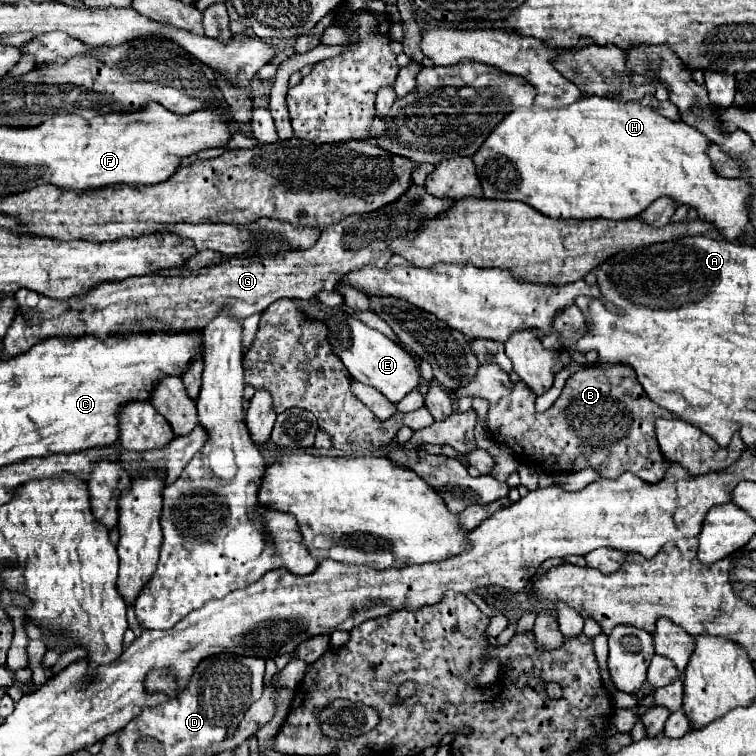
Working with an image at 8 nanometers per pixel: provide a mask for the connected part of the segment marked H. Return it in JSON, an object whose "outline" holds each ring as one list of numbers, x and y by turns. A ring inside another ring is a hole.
{"outline":[[584,96,580,100,576,100,570,106,562,106,562,108,514,108,512,112,508,112,500,124,496,124,496,128,488,134,488,138,484,140,484,144,480,146,480,150,472,156,476,170,478,170,478,178,484,190,484,198,494,198,494,200,522,200,526,204,530,204,532,208,540,210,542,214,548,214,550,218,610,218,610,220,626,220,632,216,642,214,644,208,648,208,656,198,660,198,660,194,672,194,672,198,676,198,678,204,688,204,692,208,698,210,700,218,708,218,708,222,716,222,716,226,720,226,720,232,724,236,724,240,734,242,745,234,745,227,749,222,748,204,748,184,740,182,740,180,728,180,718,176,712,170,710,158,706,156,706,148,708,148,708,140,704,140,704,134,700,134,698,130,694,130,692,126,688,126,686,122,674,122,668,120,664,116,660,116,658,112,654,112,650,106,642,106,638,102,616,102,612,98,604,98,604,96]]}

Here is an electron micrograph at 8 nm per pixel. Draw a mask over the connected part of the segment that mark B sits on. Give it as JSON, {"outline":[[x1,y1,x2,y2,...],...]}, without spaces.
{"outline":[[485,364,485,366,481,366,478,369,477,373,478,374,470,380,468,386,464,386,460,392,456,392,456,396,458,396,458,398,460,398,460,396,470,396,472,399,475,397,486,399,489,402,488,428,490,428,490,434,492,434,494,442,510,446,512,452,514,452,518,458,530,460,530,462,538,464,542,470,546,470,546,472,578,472,578,470,582,470,582,468,586,468,586,466,592,466,592,468,596,468,596,470,600,472,602,478,616,478,616,476,620,476,620,474,624,474,624,472,632,472,632,474,644,478,646,482,658,482,660,478,664,478,664,472,670,468,670,462,664,458,664,454,662,454,662,450,660,450,660,446,658,446,658,442,656,442,656,436,654,436,654,422,656,422,656,418,660,418,660,416,670,418,672,414,670,414,668,410,660,408,656,402,652,402,652,400,648,398,648,394,646,394,644,388,638,384,636,374,634,374,634,370,632,370,630,366,624,366,624,364,614,364,614,366,598,364,596,368,594,368,594,366,588,366,588,368,584,368,584,370,578,370,576,374,572,374,572,376,566,380,566,384,564,384,562,394,558,396,558,400,556,400,546,412,542,412,542,414,534,412,534,394,528,390,526,384,521,380,518,382,511,382,508,373,504,372,497,364]]}

